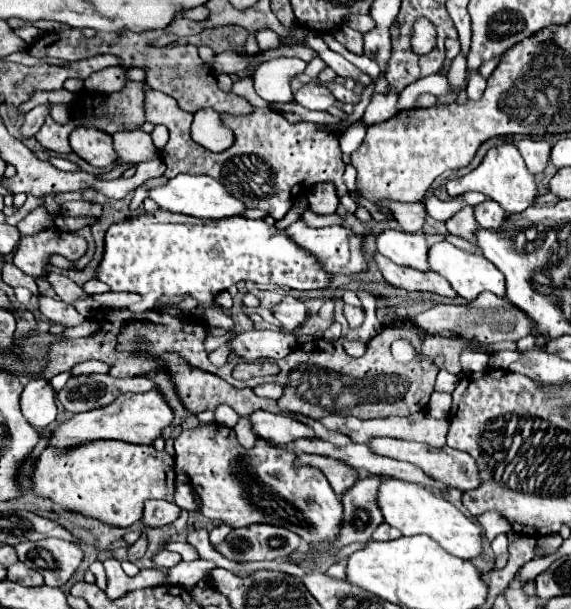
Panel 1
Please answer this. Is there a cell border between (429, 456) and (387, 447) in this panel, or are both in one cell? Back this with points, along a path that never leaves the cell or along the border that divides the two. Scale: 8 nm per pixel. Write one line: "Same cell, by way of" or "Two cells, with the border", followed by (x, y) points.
Same cell, by way of (406, 454)

